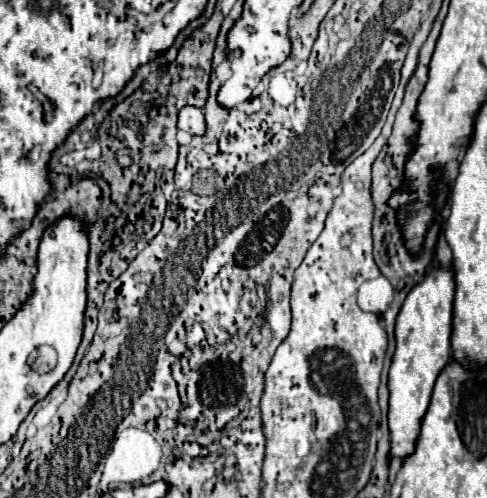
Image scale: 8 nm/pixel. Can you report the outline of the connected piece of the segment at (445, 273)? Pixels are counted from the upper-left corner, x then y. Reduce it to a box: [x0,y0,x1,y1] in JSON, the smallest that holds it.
[388,268,454,458]

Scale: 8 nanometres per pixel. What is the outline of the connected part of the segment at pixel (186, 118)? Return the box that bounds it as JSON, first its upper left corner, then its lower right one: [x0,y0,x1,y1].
[178,106,206,136]

